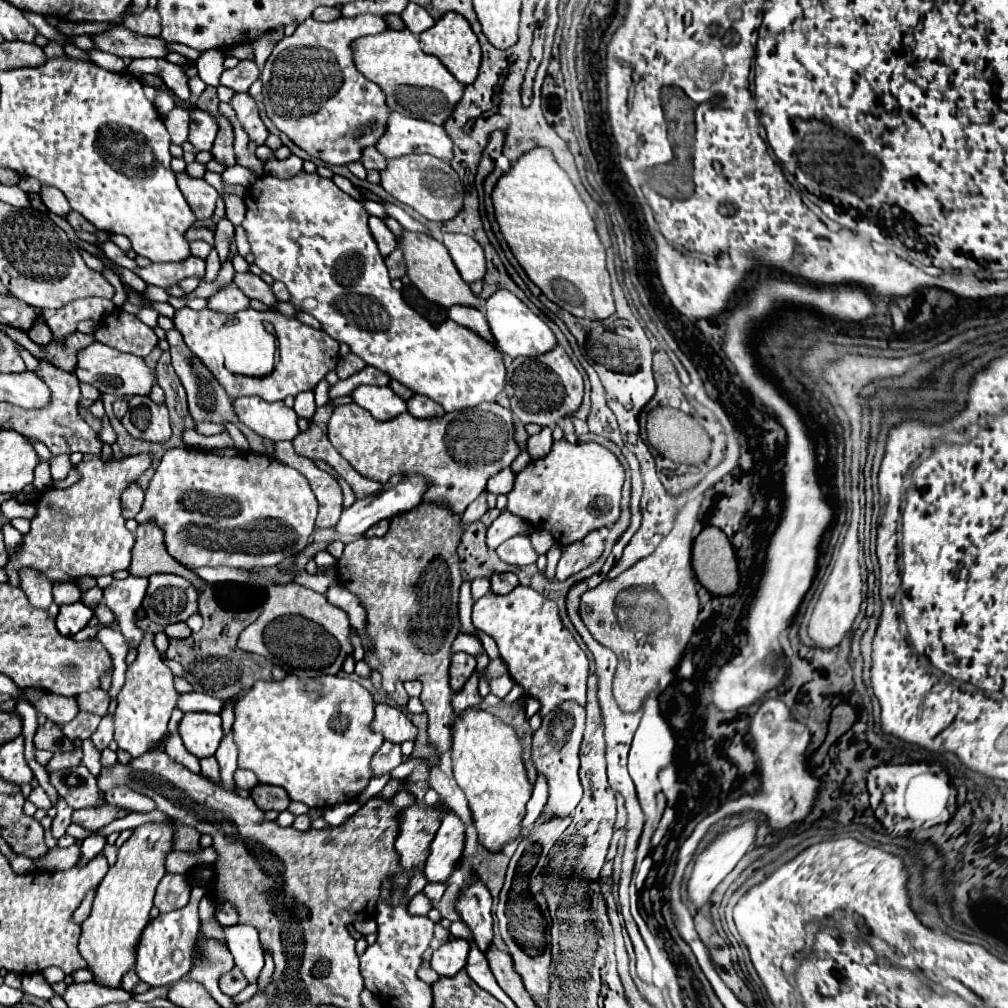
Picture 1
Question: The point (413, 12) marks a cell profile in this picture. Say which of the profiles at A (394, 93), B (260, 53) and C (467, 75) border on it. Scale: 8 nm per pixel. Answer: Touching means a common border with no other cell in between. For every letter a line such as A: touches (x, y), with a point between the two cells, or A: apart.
A: touches (411, 31)
B: apart
C: touches (428, 28)

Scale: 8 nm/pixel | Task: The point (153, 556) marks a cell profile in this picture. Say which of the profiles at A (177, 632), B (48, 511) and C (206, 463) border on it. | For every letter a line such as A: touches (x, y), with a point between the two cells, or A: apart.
A: apart
B: touches (131, 550)
C: touches (164, 540)

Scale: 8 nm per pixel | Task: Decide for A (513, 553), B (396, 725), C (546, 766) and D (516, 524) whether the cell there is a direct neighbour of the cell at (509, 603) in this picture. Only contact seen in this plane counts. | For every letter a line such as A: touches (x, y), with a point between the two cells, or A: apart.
A: apart
B: apart
C: touches (562, 702)
D: apart

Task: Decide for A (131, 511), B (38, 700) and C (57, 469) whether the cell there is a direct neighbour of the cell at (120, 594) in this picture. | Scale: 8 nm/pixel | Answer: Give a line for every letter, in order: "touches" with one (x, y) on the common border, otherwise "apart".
A: apart
B: apart
C: apart

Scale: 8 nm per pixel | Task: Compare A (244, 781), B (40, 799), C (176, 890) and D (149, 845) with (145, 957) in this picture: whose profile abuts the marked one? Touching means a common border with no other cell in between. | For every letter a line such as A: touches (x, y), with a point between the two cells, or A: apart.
A: apart
B: apart
C: touches (182, 906)
D: touches (137, 943)

